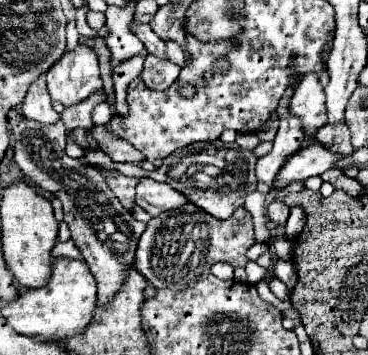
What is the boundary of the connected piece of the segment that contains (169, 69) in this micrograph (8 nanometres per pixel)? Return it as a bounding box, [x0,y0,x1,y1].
[141,54,181,90]

